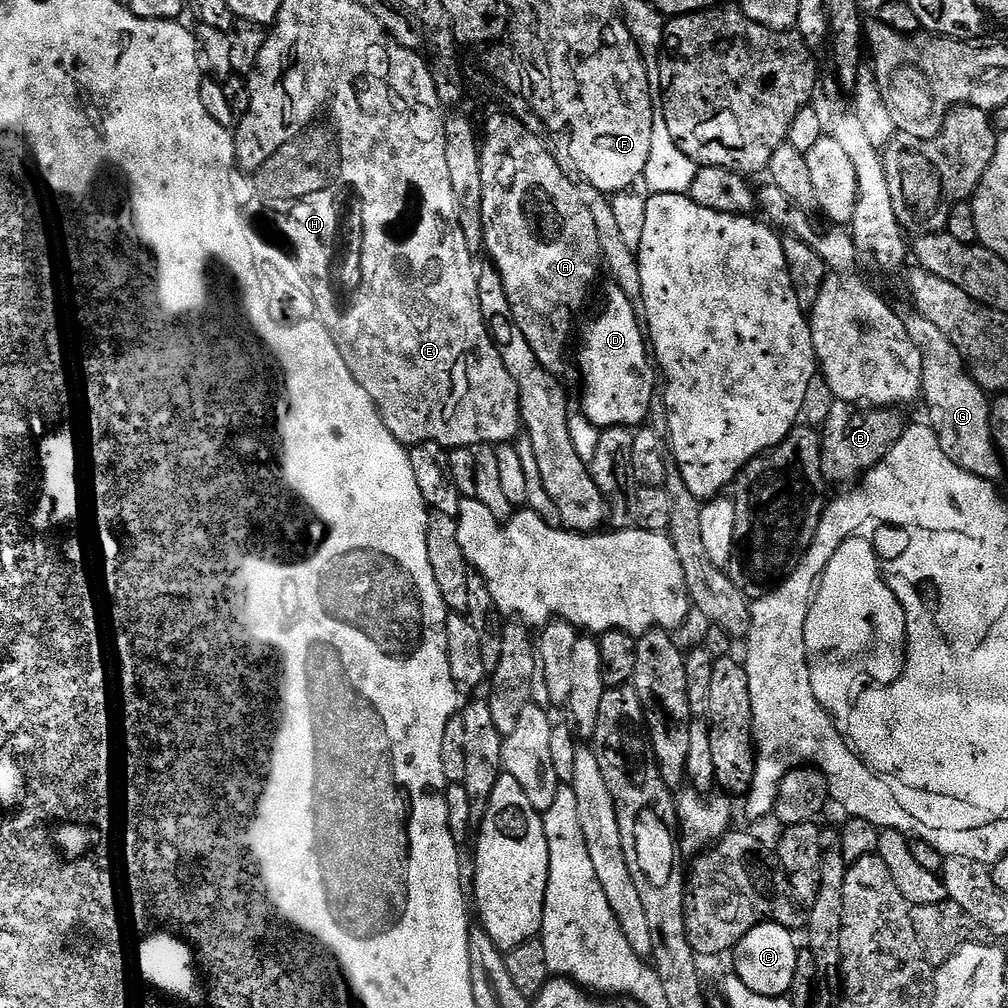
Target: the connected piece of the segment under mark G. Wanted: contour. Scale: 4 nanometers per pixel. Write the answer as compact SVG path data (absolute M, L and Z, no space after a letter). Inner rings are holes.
M919 314L904 316L904 325L922 354L922 404L928 407L927 423L936 431L942 450L958 466L983 480L999 481L1004 468L992 434L992 404L984 389L977 386L961 352L934 326Z

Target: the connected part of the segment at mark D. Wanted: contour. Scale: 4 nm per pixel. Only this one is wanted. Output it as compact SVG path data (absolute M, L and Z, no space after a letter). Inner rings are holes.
M617 286L610 288L604 300L604 309L589 326L588 341L580 352L580 372L584 375L582 411L599 430L614 426L635 429L649 419L651 392L658 384L658 376L635 306L622 289Z

